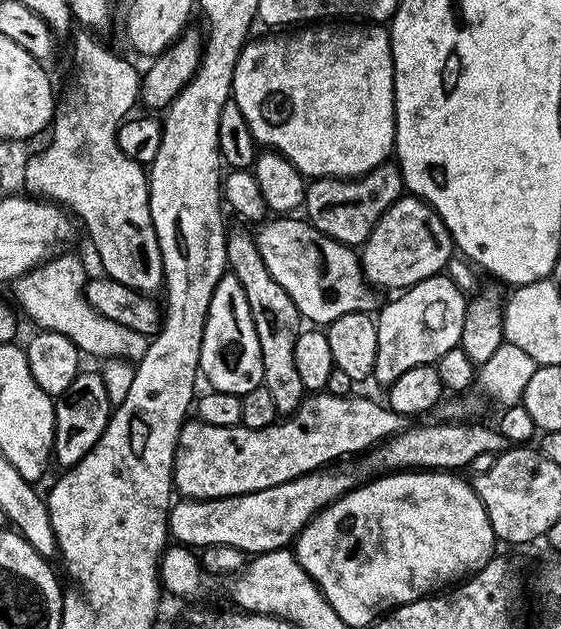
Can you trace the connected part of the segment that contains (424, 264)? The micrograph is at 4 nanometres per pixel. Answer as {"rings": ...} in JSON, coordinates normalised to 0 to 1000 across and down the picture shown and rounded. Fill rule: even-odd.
{"rings":[[[724,307],[681,340],[677,351],[670,351],[663,370],[652,385],[643,388],[642,417],[661,456],[668,459],[683,456],[688,463],[699,463],[695,466],[715,466],[756,447],[758,442],[790,436],[811,399],[809,380],[799,370],[788,347],[754,316],[743,316],[742,312]]]}

